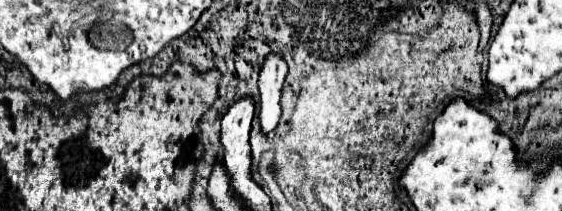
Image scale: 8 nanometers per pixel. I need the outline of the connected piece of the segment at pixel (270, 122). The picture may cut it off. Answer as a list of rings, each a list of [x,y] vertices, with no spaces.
[[[267,56],[259,72],[259,124],[261,132],[273,132],[281,120],[281,88],[287,76],[287,64],[281,56]]]

